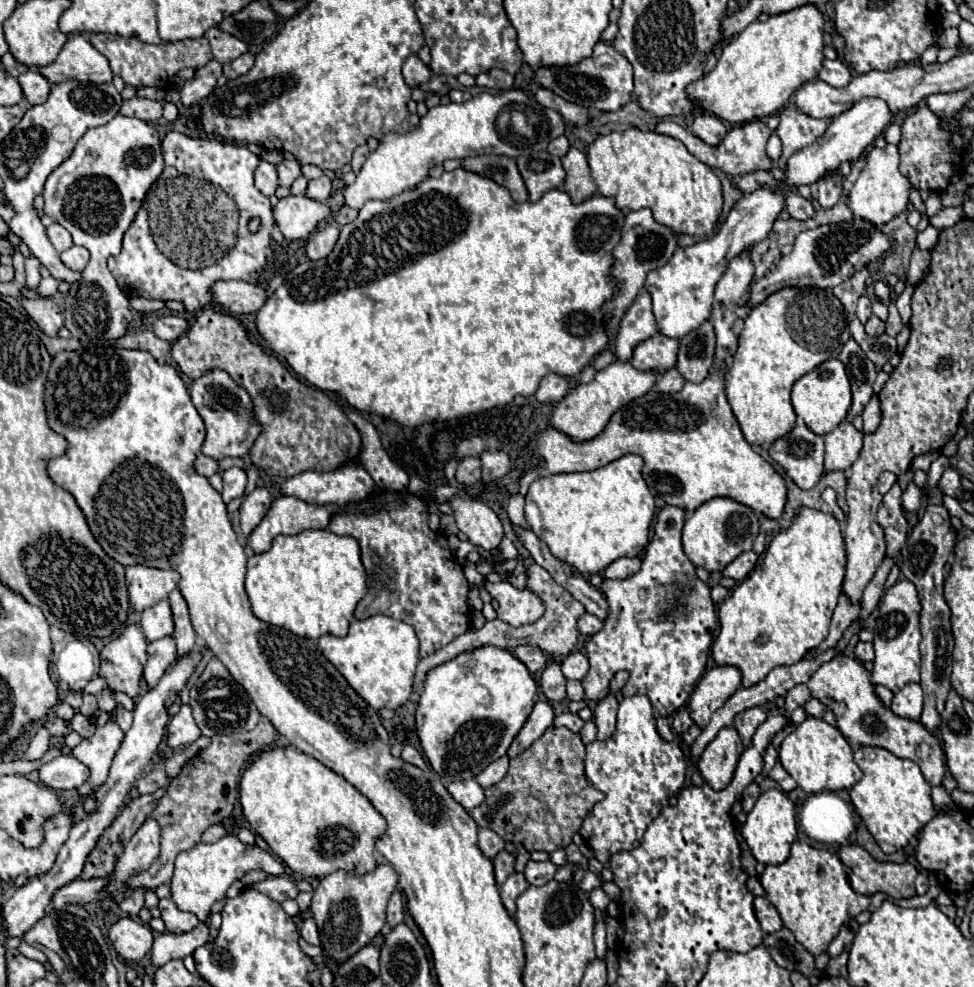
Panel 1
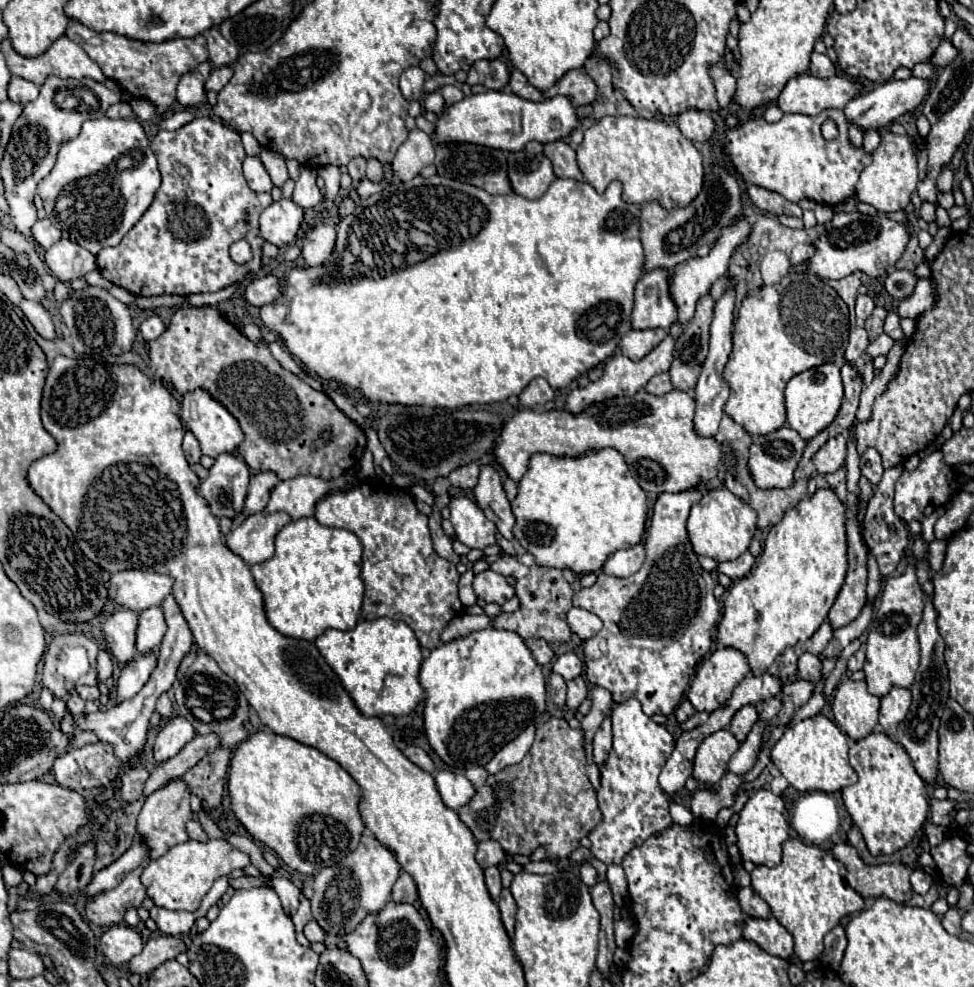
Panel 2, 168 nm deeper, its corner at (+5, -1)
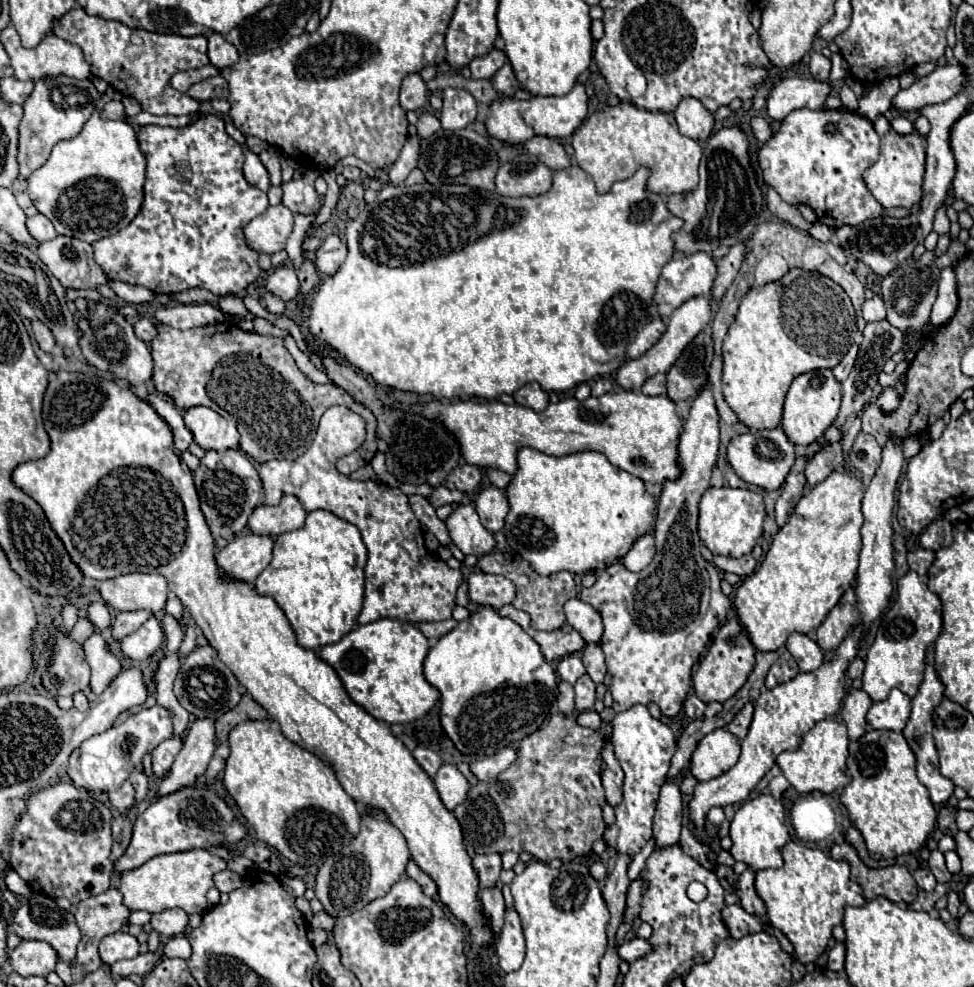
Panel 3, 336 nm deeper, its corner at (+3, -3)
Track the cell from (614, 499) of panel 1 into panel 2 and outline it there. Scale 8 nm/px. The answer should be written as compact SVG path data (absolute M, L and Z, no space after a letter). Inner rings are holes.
M613 448L587 450L581 456L553 456L537 452L531 456L529 468L517 486L519 492L511 502L515 516L513 536L529 554L535 556L539 566L569 568L575 574L597 572L615 550L639 544L645 532L647 496L629 474L623 456Z

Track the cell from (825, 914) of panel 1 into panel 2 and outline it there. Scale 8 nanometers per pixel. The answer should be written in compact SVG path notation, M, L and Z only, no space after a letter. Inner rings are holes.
M797 838L783 844L783 862L779 866L757 866L751 872L753 890L769 904L771 914L793 936L795 954L801 962L815 960L823 954L823 938L841 918L863 910L863 898L841 876L839 860L819 846L807 846Z

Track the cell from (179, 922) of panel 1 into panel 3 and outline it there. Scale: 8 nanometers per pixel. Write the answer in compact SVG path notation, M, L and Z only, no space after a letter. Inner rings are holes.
M171 908L171 910L165 910L165 912L153 914L151 916L151 926L159 934L163 934L167 938L173 938L173 936L179 936L179 934L183 934L187 930L189 916L181 908Z

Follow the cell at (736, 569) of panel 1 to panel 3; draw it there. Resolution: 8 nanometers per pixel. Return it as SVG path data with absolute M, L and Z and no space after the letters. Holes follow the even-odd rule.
M747 554L747 556L741 556L741 558L715 556L715 558L713 558L713 564L715 564L719 570L723 570L723 572L733 572L733 574L745 578L745 576L749 576L749 574L755 572L755 564L757 564L757 562L755 562L755 558L753 558L751 554Z

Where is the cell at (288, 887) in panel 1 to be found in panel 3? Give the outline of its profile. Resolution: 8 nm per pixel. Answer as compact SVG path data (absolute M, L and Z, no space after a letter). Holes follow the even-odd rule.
M223 870L215 876L215 888L219 888L219 892L233 892L241 886L243 886L243 878L231 870Z

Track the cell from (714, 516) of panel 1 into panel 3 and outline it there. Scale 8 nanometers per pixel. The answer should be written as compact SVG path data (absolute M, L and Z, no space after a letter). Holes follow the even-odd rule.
M709 488L699 502L699 538L717 556L745 556L751 554L759 536L763 534L765 506L761 494L741 488Z

